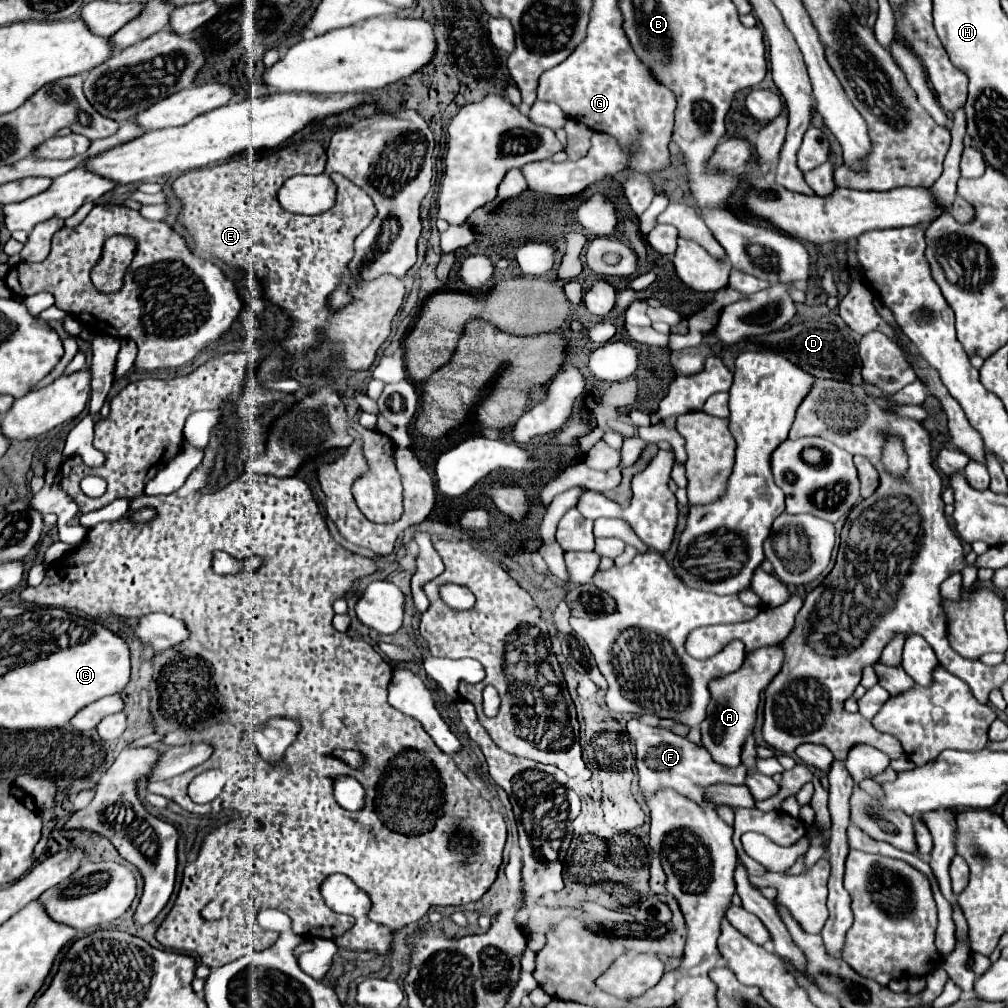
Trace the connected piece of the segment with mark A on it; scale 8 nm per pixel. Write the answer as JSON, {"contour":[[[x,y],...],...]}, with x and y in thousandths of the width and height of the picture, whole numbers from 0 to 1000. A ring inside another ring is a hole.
{"contour":[[[758,642],[744,648],[738,660],[714,676],[706,676],[704,688],[706,695],[702,699],[702,711],[696,715],[696,739],[702,743],[706,753],[718,761],[732,761],[736,739],[750,715],[750,701],[754,695],[754,686],[762,682],[762,678],[776,664],[778,646],[774,642]]]}

